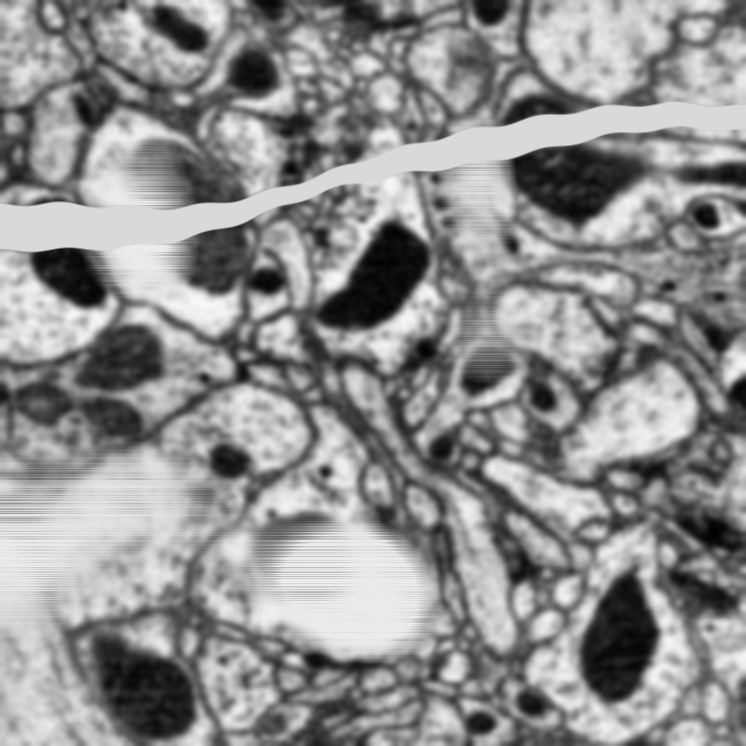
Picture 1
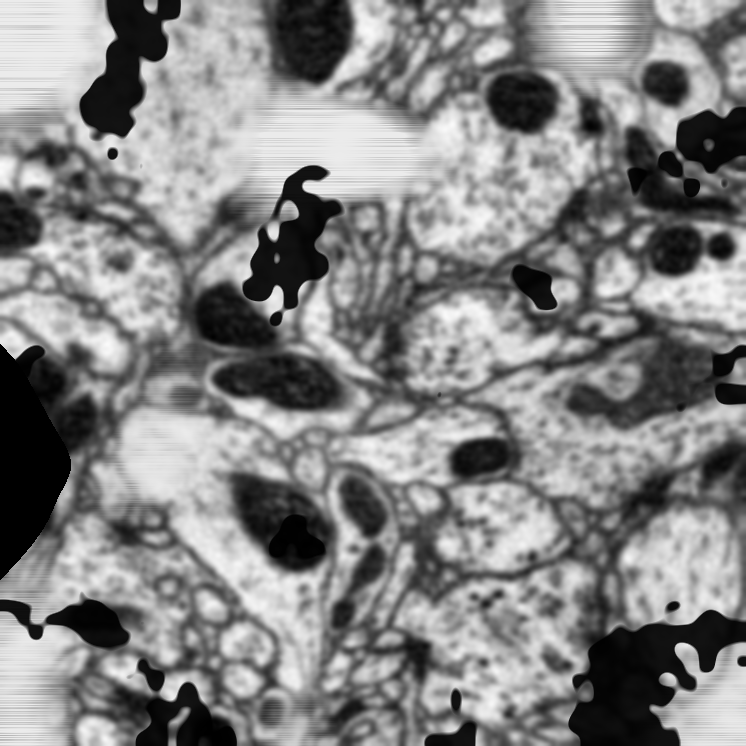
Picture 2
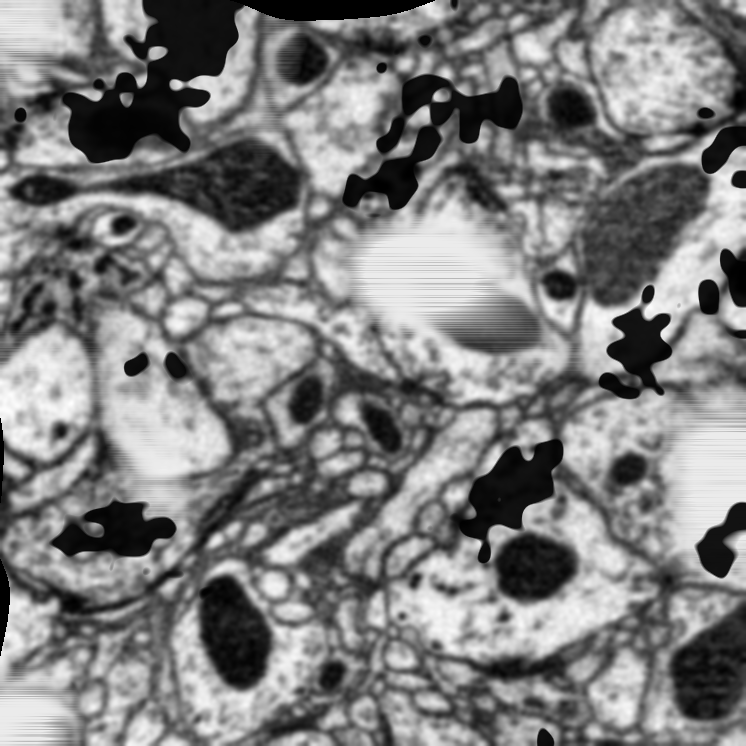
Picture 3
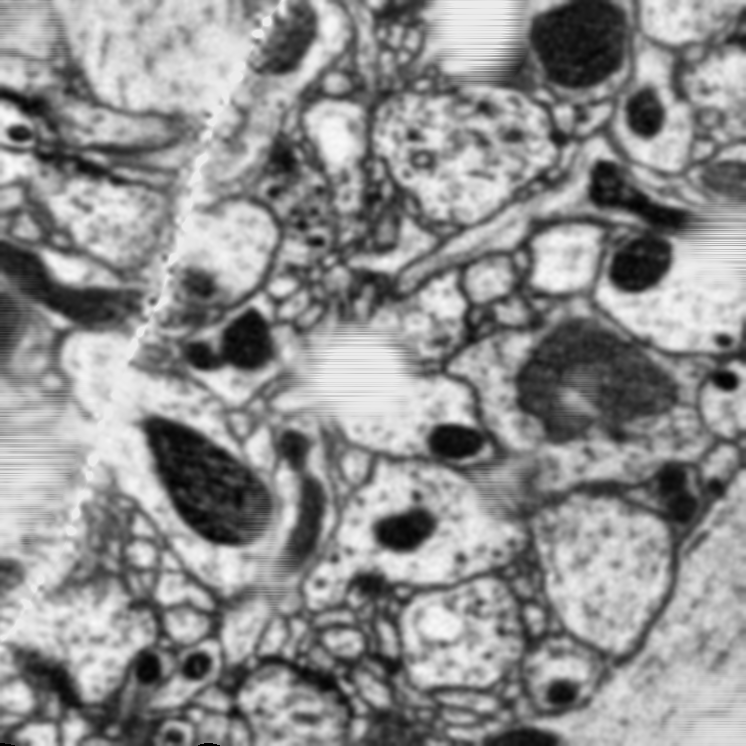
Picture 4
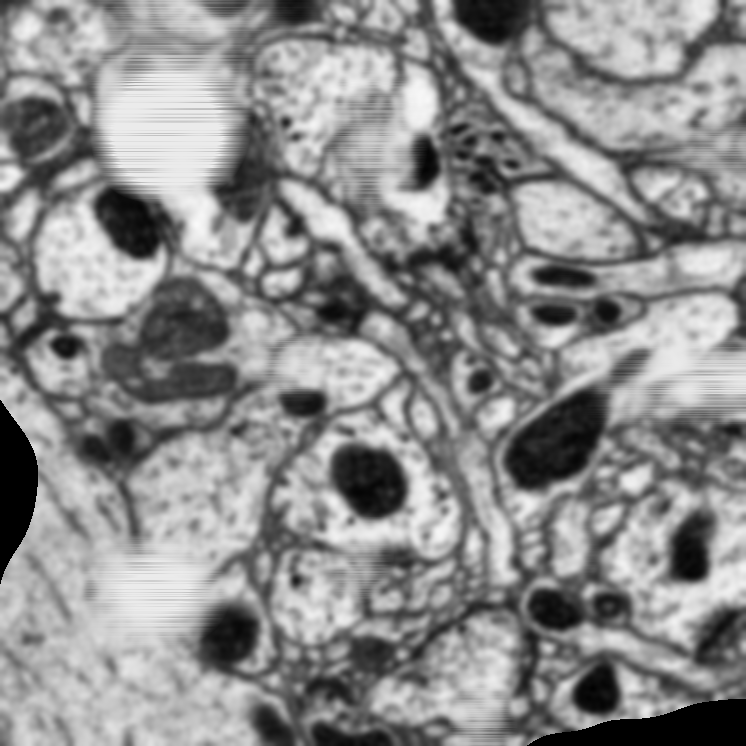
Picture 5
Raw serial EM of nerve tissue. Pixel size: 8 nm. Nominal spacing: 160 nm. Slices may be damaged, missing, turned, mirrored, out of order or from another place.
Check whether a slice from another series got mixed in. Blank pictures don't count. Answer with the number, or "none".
none

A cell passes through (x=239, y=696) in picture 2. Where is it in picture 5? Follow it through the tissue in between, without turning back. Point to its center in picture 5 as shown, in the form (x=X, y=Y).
(x=572, y=556)

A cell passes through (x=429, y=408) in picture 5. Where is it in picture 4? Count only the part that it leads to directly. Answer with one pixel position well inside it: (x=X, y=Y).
(x=355, y=465)

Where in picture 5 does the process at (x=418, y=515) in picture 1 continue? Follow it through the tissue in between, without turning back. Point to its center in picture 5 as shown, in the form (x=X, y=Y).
(x=495, y=415)

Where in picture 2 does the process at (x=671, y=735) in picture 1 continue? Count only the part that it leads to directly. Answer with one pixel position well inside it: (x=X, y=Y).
(x=97, y=733)

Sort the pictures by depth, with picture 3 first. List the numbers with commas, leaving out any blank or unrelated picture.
3, 1, 5, 4, 2

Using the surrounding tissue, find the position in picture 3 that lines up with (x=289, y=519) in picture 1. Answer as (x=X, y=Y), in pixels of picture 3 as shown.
(x=550, y=532)

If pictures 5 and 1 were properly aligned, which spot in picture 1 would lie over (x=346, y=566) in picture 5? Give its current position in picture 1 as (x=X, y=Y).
(x=277, y=652)

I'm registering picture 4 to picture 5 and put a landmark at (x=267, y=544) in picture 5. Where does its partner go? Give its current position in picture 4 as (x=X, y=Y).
(x=526, y=589)

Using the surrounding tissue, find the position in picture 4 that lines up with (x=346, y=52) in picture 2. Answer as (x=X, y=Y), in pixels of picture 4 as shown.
(x=305, y=36)

